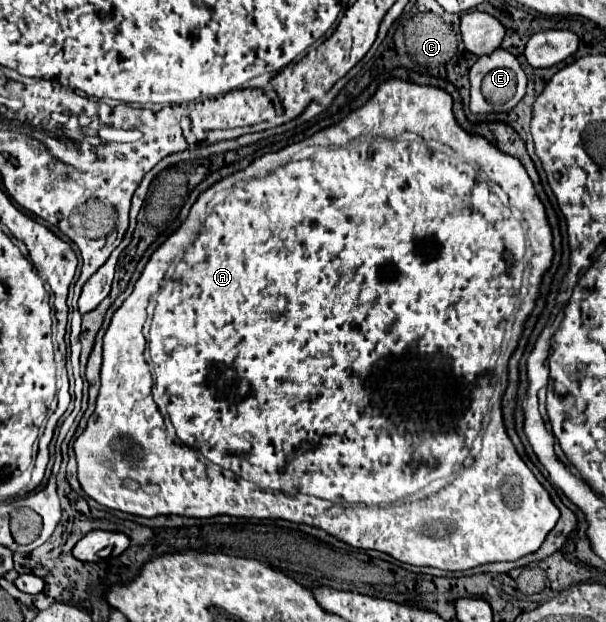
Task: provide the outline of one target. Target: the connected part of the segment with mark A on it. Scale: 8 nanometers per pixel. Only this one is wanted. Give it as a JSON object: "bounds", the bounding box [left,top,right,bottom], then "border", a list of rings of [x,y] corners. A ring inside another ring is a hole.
{"bounds":[74,79,560,571],"border":[[[390,79],[378,87],[376,95],[362,109],[350,113],[334,127],[322,129],[320,133],[290,144],[280,151],[267,153],[246,169],[224,178],[204,191],[192,205],[190,215],[182,223],[182,227],[154,251],[140,279],[136,281],[132,295],[112,315],[110,327],[104,335],[104,363],[100,371],[102,387],[98,393],[96,409],[88,419],[88,429],[74,443],[74,451],[78,457],[78,481],[84,493],[108,509],[118,509],[138,517],[236,515],[254,519],[288,519],[292,523],[318,527],[352,547],[388,551],[388,555],[402,563],[426,565],[442,571],[466,571],[494,561],[516,561],[528,553],[534,553],[542,545],[550,529],[556,525],[560,511],[552,503],[548,491],[536,481],[534,473],[516,453],[512,441],[506,435],[506,429],[488,427],[488,423],[494,399],[498,399],[502,411],[502,395],[492,395],[492,391],[496,379],[494,365],[500,355],[506,321],[512,317],[512,313],[513,324],[515,319],[522,321],[528,317],[538,295],[540,279],[552,263],[552,231],[546,219],[544,205],[538,199],[532,179],[520,161],[504,155],[502,151],[496,151],[496,147],[492,147],[482,137],[480,145],[470,145],[470,137],[478,135],[468,135],[458,127],[452,113],[452,97],[446,91]],[[527,239],[534,251],[530,259],[528,297],[520,303],[518,311],[514,312],[524,273],[522,259]],[[166,269],[174,269],[170,279],[164,277]],[[496,275],[498,279],[502,279],[494,285]],[[150,299],[155,301],[156,307],[152,327],[146,338],[142,335],[142,325],[147,320],[146,307]],[[152,377],[153,385],[155,384],[166,405],[166,416],[153,399]],[[198,451],[212,463],[204,463],[204,457]],[[218,465],[236,471],[240,477],[254,481],[262,489],[252,487],[244,479],[226,477]]]}

